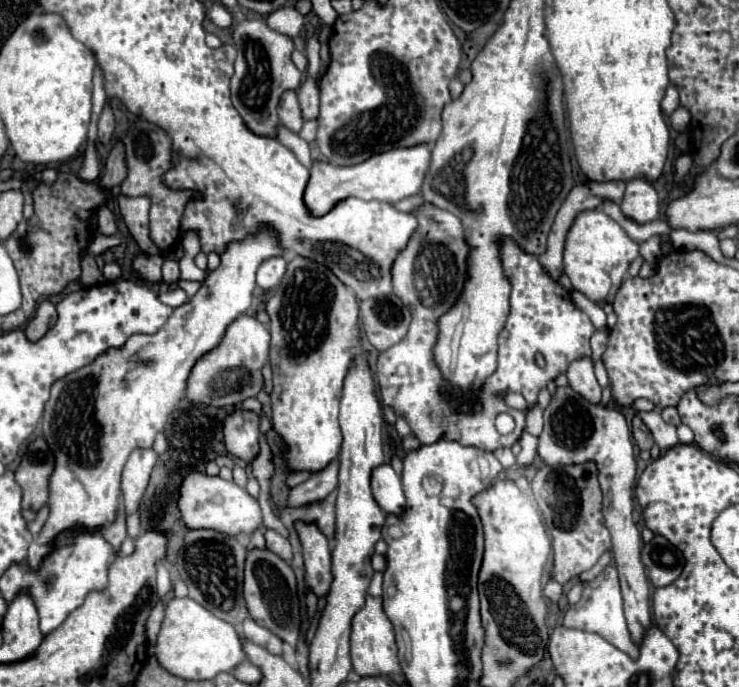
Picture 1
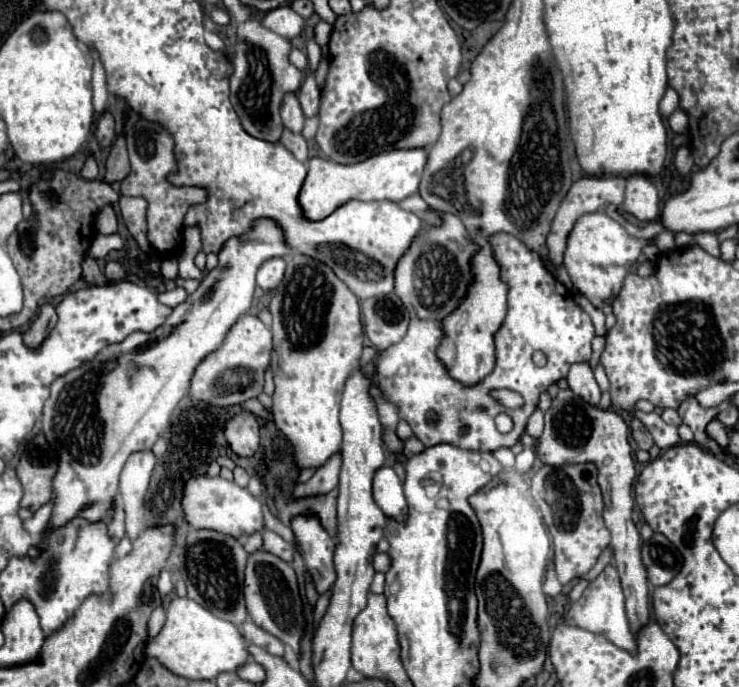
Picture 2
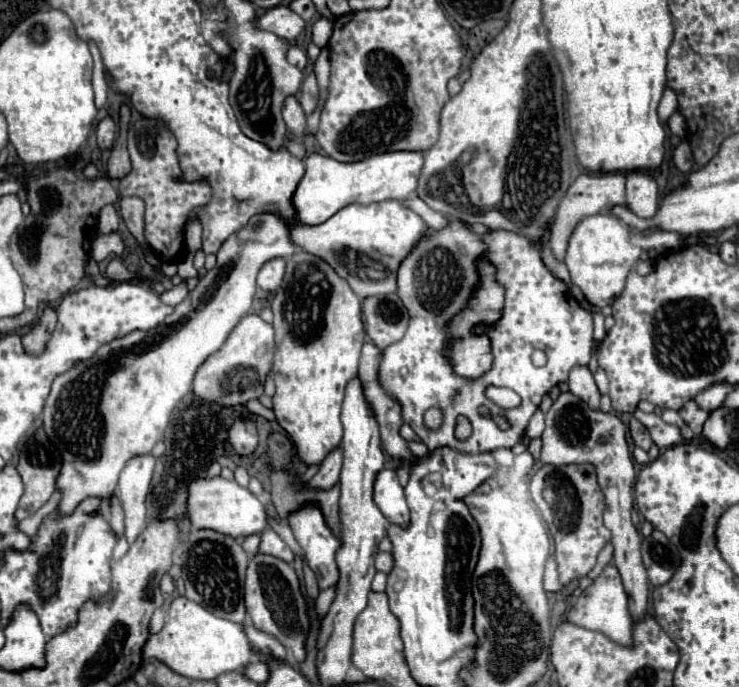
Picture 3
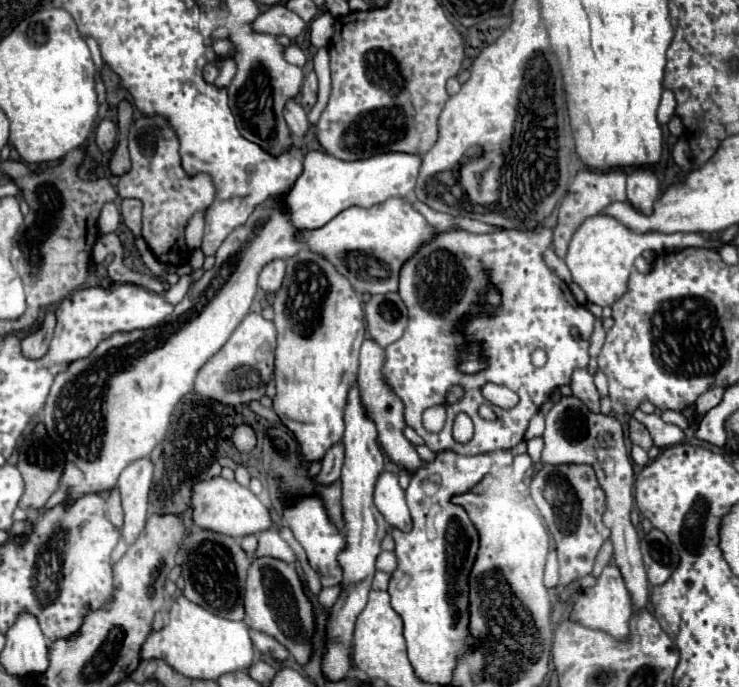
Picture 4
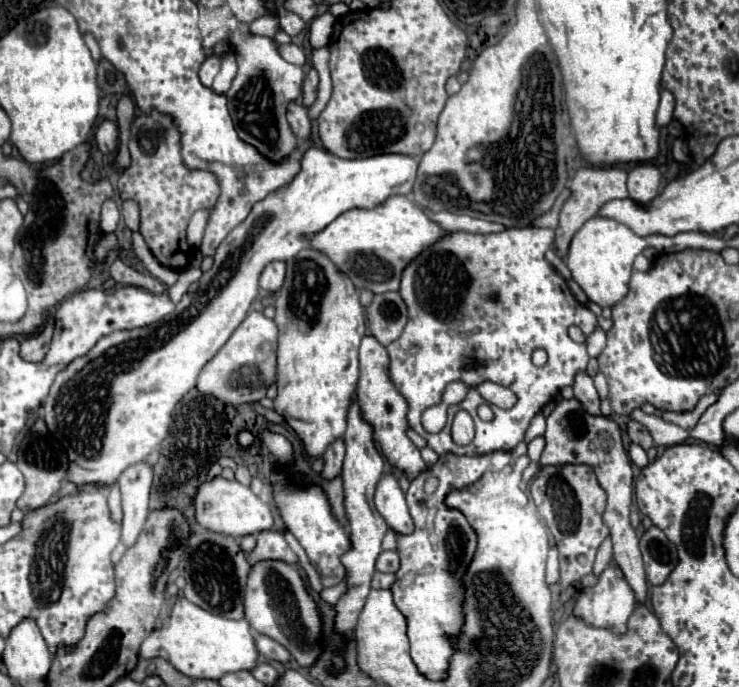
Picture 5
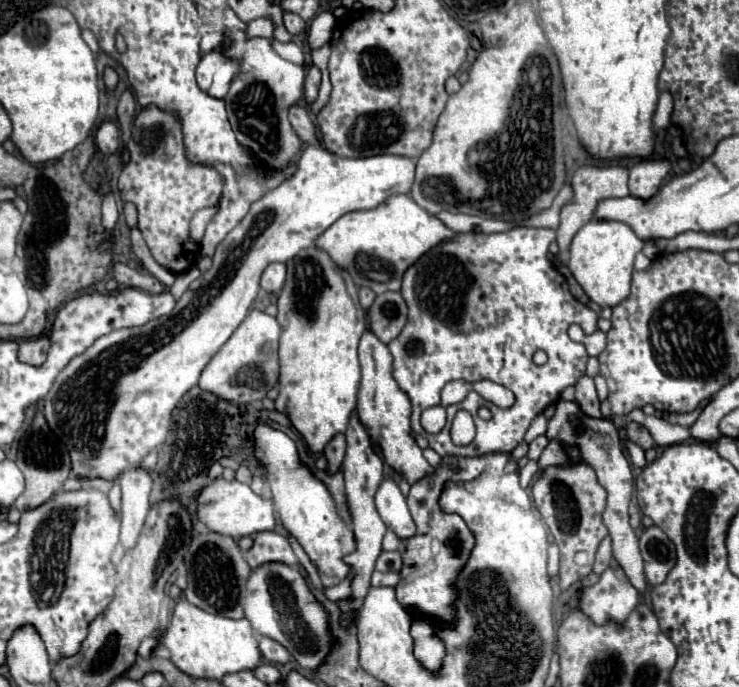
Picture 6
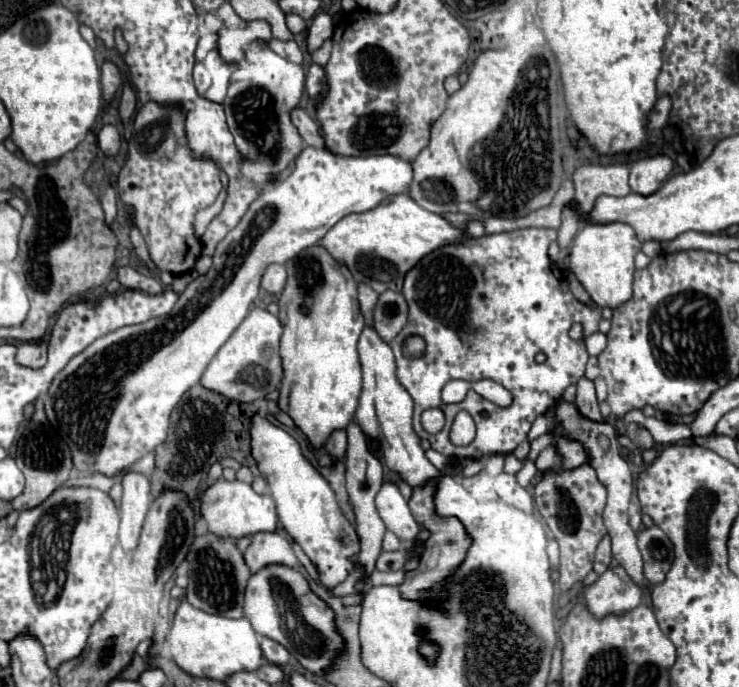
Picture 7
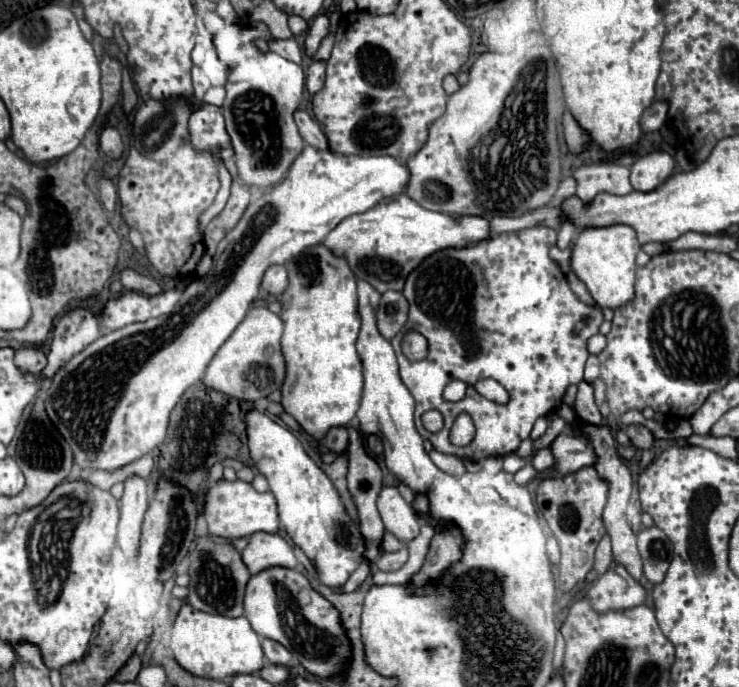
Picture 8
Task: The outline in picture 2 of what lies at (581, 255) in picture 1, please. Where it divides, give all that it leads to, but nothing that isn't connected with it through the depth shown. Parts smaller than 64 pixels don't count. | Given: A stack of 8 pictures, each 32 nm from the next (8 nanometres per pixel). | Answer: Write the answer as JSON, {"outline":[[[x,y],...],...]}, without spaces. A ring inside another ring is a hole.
{"outline":[[[594,212],[582,216],[568,238],[568,248],[564,254],[566,270],[572,278],[572,284],[594,304],[606,306],[612,298],[620,292],[626,274],[636,264],[638,256],[642,254],[644,246],[658,246],[662,252],[676,248],[676,234],[674,232],[660,232],[650,240],[630,236],[620,222],[610,218],[606,212]]]}

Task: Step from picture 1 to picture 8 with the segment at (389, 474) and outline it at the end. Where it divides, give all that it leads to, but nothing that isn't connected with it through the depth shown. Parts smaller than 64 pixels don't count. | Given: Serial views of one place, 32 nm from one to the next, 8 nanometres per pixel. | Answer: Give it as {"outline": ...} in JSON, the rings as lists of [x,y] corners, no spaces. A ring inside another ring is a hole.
{"outline":[[[392,486],[382,488],[378,496],[378,512],[388,532],[392,532],[402,544],[414,540],[420,532],[414,510],[404,502],[400,492]]]}

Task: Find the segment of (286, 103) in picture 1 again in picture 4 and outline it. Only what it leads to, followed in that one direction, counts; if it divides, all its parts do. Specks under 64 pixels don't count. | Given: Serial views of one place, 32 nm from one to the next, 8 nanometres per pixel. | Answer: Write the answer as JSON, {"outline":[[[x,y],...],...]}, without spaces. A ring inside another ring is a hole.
{"outline":[[[290,100],[286,104],[286,110],[284,110],[284,118],[288,122],[288,128],[292,130],[294,136],[306,136],[308,128],[310,128],[310,122],[308,122],[308,116],[306,116],[306,110],[296,102],[296,100]]]}

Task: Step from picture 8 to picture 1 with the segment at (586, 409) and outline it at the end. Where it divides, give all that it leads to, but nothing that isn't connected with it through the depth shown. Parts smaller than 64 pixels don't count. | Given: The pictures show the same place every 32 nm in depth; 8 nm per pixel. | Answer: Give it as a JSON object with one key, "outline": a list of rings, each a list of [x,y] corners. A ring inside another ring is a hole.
{"outline":[[[582,358],[582,360],[572,362],[566,376],[568,376],[570,388],[572,388],[574,392],[578,392],[580,396],[584,396],[584,398],[586,398],[588,402],[592,402],[592,404],[598,404],[598,402],[600,402],[602,388],[600,388],[600,384],[596,382],[594,366],[592,366],[592,360],[590,360],[590,358]]]}

